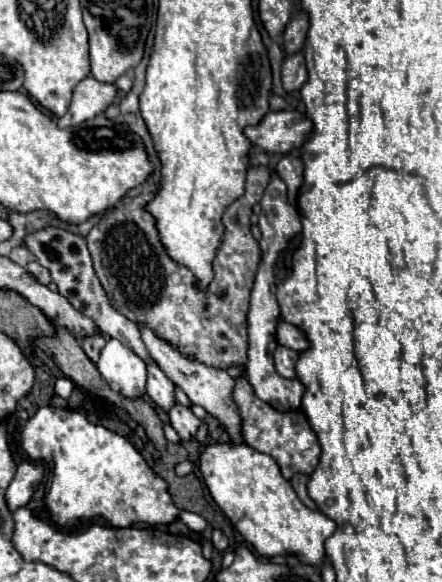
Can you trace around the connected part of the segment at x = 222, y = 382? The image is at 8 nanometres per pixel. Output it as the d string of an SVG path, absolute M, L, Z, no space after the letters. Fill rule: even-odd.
M145 324L139 326L139 332L141 332L141 340L145 344L145 348L149 350L151 358L159 364L159 368L169 376L171 382L175 382L179 388L185 390L185 394L189 396L189 400L193 404L199 404L203 406L209 414L213 414L219 422L225 424L227 432L231 434L231 440L235 442L243 442L241 438L241 418L239 418L239 412L237 412L237 406L231 398L231 392L233 392L233 386L235 386L235 380L221 368L211 368L211 366L205 366L203 362L195 360L193 356L187 356L183 352L179 352L175 346L167 344L163 338L159 338L151 328L147 328Z

